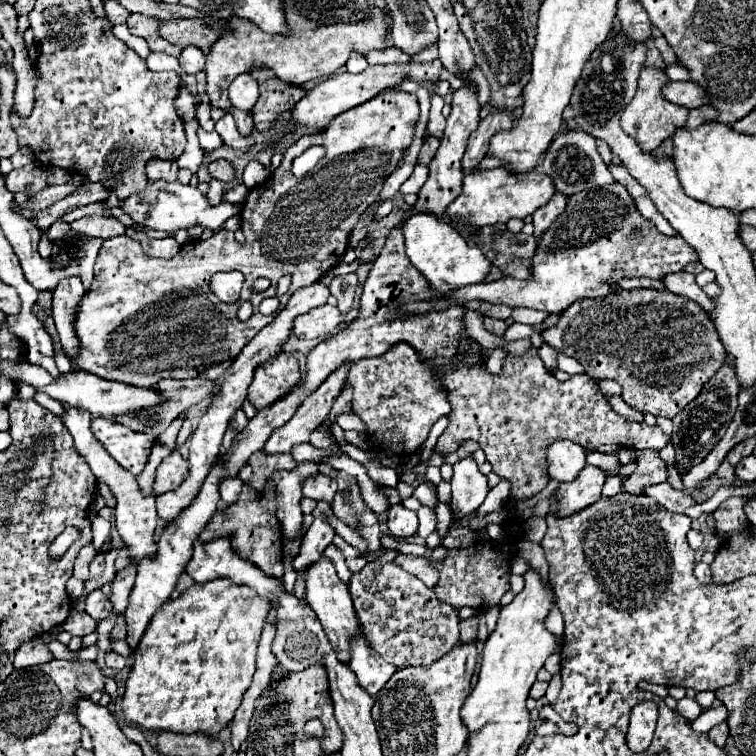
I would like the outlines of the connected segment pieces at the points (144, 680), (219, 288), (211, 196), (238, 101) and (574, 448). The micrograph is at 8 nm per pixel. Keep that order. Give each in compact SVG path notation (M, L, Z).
M230 579L194 583L180 597L166 601L152 617L134 651L134 665L128 673L126 691L120 701L124 719L130 725L152 731L204 733L210 737L220 733L232 721L244 691L252 683L256 647L268 611L270 603L262 601L254 589L236 585Z
M228 271L228 273L216 273L210 279L210 289L218 295L220 301L234 303L240 299L240 289L244 285L244 275L240 271Z
M212 179L210 181L210 191L208 191L208 201L210 205L218 205L222 202L222 197L224 194L224 183L217 179Z
M250 73L238 75L232 81L228 93L230 93L230 103L236 109L250 111L256 105L256 101L258 101L258 81Z
M558 439L548 445L546 463L550 477L556 481L572 481L586 465L586 451L568 439Z

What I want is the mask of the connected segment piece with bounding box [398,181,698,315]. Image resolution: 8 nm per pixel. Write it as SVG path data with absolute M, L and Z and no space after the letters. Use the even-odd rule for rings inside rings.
M608 183L604 189L576 193L568 197L564 213L538 237L536 253L530 261L530 277L526 281L502 277L492 283L466 285L450 293L440 293L422 301L404 301L398 305L402 313L432 313L446 309L448 303L466 303L472 299L488 303L504 303L508 307L528 307L560 315L578 299L596 299L618 293L620 279L650 277L664 279L682 271L688 263L698 261L696 249L680 235L664 237L654 225L640 217L636 203L620 183Z

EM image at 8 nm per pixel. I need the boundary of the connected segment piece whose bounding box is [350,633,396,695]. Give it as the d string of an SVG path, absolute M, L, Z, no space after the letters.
M364 635L352 637L352 649L350 649L350 667L358 677L358 683L370 693L376 695L384 683L390 679L390 675L396 671L396 665L386 663L372 647L364 643Z

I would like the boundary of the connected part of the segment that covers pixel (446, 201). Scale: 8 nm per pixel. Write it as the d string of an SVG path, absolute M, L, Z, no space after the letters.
M474 81L464 83L458 91L452 93L452 113L448 115L448 125L440 143L440 149L436 151L432 163L430 163L430 177L424 183L424 187L418 193L418 201L412 211L426 211L434 215L444 215L446 207L460 195L462 191L462 155L466 149L466 141L470 133L480 123L480 103L478 103L478 85Z

